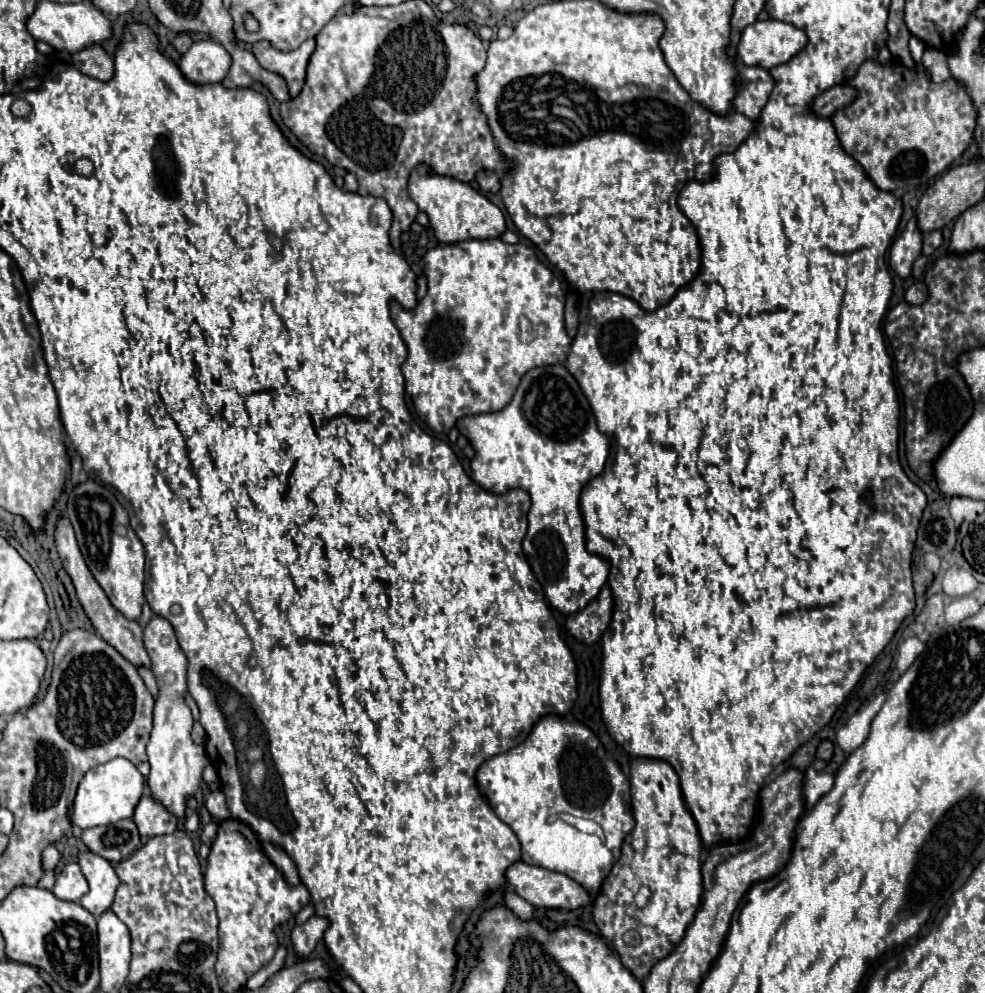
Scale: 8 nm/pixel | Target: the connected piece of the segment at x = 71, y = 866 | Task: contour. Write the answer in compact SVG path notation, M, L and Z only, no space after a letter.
M68 863L56 875L56 883L54 883L52 893L64 901L80 901L82 895L88 893L88 883L86 883L78 863Z

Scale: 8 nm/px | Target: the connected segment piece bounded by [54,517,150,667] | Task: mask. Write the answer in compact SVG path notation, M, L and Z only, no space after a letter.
M60 517L58 523L56 523L56 531L54 531L54 541L56 541L56 551L58 551L58 557L66 569L66 573L70 575L72 583L74 583L74 589L76 589L76 595L78 595L78 601L84 609L84 613L88 615L90 623L94 625L96 633L106 641L110 643L122 657L126 657L132 665L140 667L140 665L150 665L150 657L144 649L144 643L142 643L142 627L136 623L136 621L130 621L126 619L118 609L112 607L112 603L108 601L106 593L102 591L102 587L98 585L98 581L94 579L94 575L90 573L80 549L78 549L78 543L76 543L76 537L74 537L74 529L72 525L68 523L66 517Z

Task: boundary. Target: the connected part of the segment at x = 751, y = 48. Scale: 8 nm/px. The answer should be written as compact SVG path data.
M766 19L748 25L742 31L736 47L744 65L758 65L764 69L790 61L808 43L806 33L790 23Z

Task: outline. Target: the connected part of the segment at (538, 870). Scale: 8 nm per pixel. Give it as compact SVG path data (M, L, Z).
M522 859L516 861L516 863L512 863L512 865L506 869L504 877L506 877L506 883L508 883L520 897L524 897L528 903L532 903L534 907L574 911L574 909L578 909L580 905L592 905L592 903L594 903L594 897L592 897L580 883L576 883L574 879L570 879L570 877L562 875L562 873L544 869L544 867L528 865L528 863L524 863Z

